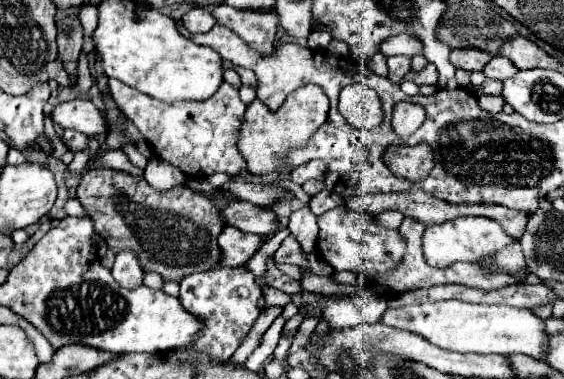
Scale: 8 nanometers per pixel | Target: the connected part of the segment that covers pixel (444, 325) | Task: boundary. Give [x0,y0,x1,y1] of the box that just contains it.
[381,301,548,361]

